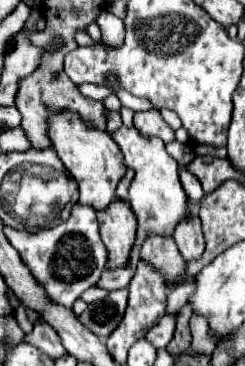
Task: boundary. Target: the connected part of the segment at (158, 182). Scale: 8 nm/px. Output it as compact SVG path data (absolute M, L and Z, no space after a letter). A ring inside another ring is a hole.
M120 127L116 133L112 133L112 139L120 147L126 167L134 169L134 179L132 179L132 183L128 187L128 201L130 201L130 205L132 205L132 209L134 209L134 213L138 217L138 235L136 235L134 251L130 251L130 263L126 263L126 267L120 267L116 271L104 271L102 273L102 277L98 281L98 287L108 289L108 291L128 287L130 277L134 275L138 259L140 259L142 239L146 239L150 235L172 237L174 227L178 223L182 223L182 219L190 217L186 191L184 191L184 187L180 183L180 177L178 177L178 163L176 163L174 157L170 157L166 153L162 139L140 135L134 127L132 129Z

